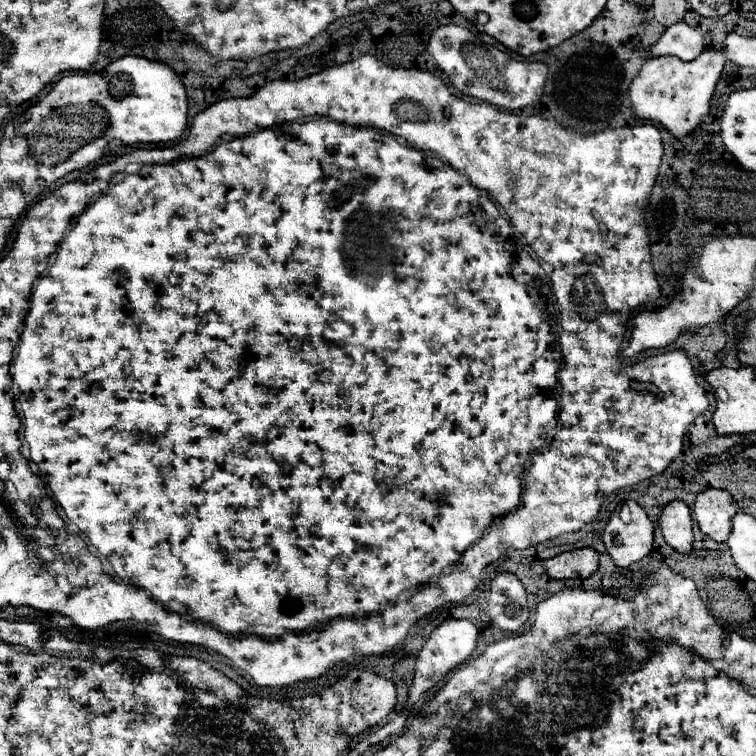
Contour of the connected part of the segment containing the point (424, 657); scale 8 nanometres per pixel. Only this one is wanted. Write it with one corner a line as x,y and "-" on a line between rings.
448,618
440,626
436,626
432,630
430,638
426,640
424,648
418,654
414,684
410,686
410,700
416,702
424,692
432,690
438,682
442,682
450,670
466,664
474,656
476,646
478,646
478,630
476,630
476,626
470,620

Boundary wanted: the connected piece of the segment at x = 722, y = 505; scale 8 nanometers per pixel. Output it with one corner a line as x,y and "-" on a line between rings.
708,488
696,496
694,518
702,534
716,542
726,542
730,534
730,518
738,512
734,498
726,490

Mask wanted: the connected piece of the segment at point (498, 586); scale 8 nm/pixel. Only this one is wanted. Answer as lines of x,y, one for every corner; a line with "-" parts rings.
500,572
492,580
488,614
496,626
508,632
520,632
528,622
526,590
512,572

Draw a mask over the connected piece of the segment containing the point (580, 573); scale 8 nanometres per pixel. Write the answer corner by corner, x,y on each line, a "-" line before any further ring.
580,548
558,554
544,562
550,578
588,578
598,570
598,552
594,548

